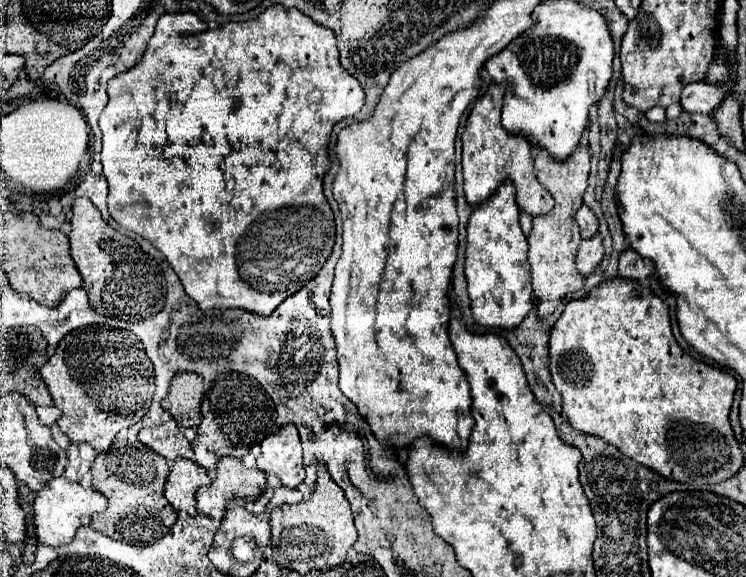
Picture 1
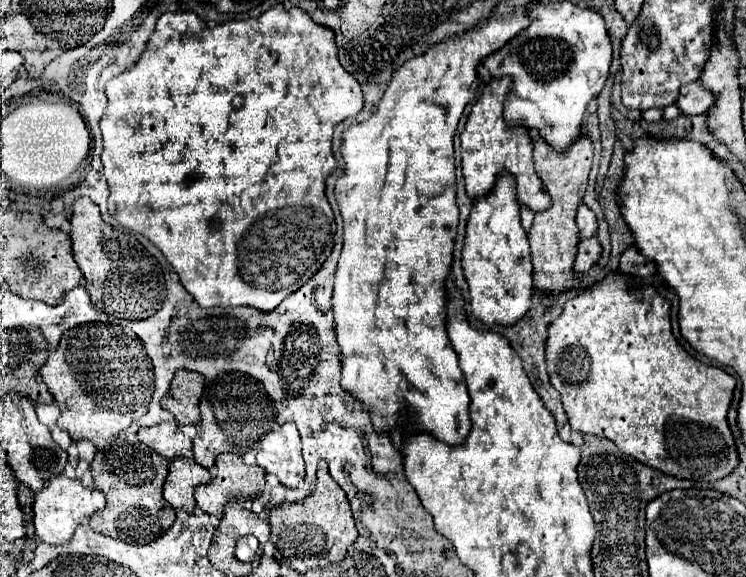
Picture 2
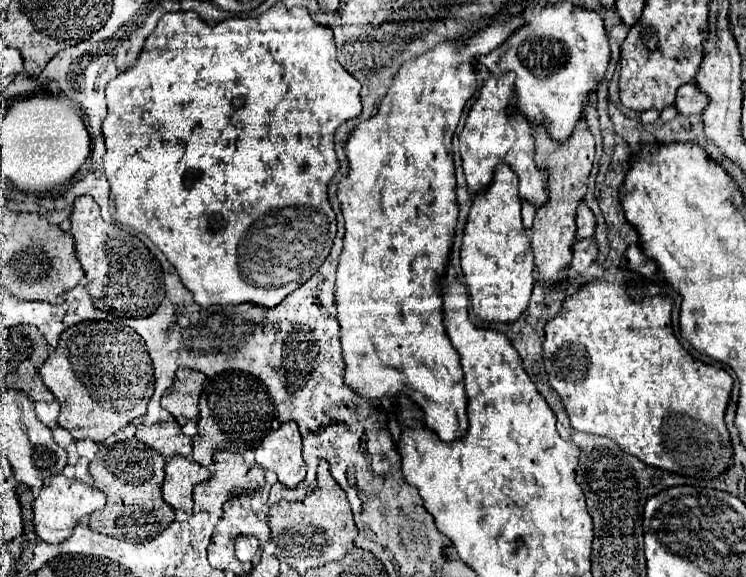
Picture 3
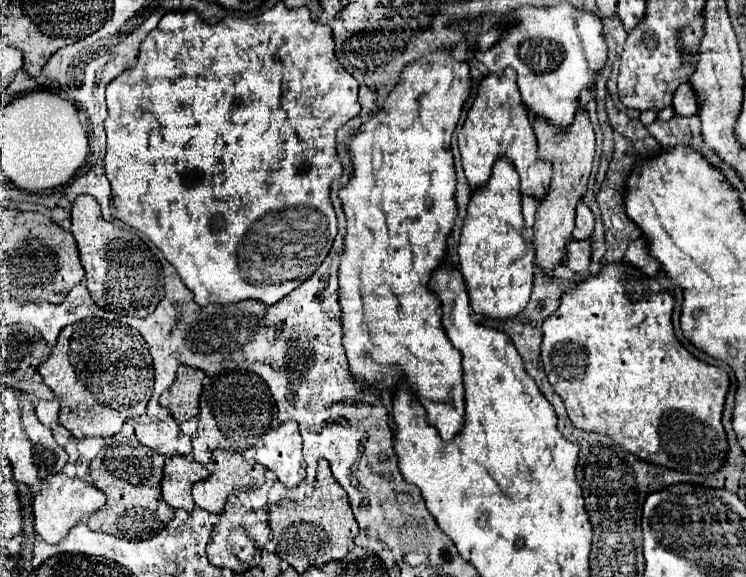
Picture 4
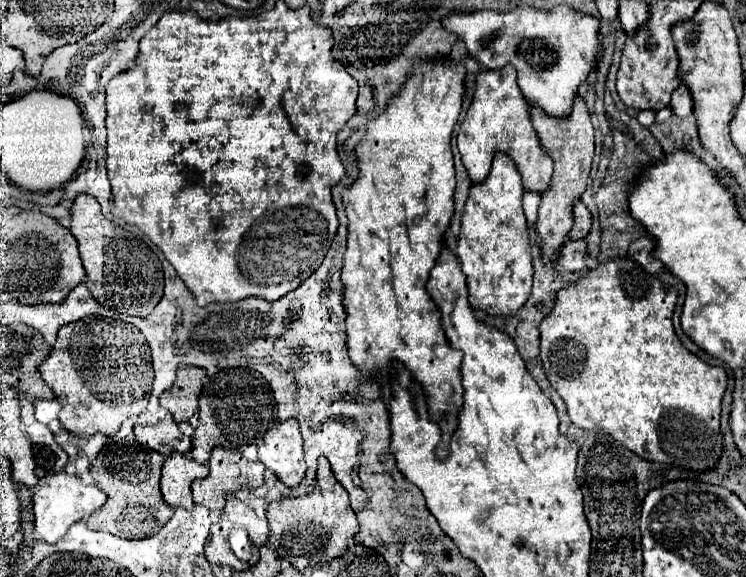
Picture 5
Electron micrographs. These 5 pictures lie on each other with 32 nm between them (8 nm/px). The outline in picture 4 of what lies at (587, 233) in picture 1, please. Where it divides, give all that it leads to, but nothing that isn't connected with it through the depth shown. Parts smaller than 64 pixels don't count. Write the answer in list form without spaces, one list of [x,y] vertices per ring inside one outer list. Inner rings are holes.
[[[580,202],[576,206],[576,226],[572,232],[574,240],[584,240],[592,234],[594,230],[594,214],[588,210],[588,206],[584,202]]]

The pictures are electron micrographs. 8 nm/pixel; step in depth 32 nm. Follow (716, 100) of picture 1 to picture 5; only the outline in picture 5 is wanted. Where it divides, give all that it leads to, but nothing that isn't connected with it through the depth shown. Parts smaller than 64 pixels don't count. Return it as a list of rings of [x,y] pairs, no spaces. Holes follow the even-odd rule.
[[[678,86],[676,92],[672,92],[670,110],[676,116],[690,116],[692,114],[692,98],[690,98],[690,92],[686,86]]]

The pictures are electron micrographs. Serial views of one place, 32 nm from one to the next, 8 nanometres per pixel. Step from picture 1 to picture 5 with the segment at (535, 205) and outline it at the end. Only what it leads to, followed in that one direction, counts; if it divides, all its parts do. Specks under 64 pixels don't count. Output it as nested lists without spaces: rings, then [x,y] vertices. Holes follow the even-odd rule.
[[[506,64],[500,70],[482,70],[476,74],[474,82],[474,98],[458,132],[458,150],[470,180],[482,182],[490,172],[494,152],[506,152],[522,174],[524,188],[544,192],[552,176],[552,158],[540,148],[540,138],[530,122],[528,102],[516,84],[516,70],[512,64]]]

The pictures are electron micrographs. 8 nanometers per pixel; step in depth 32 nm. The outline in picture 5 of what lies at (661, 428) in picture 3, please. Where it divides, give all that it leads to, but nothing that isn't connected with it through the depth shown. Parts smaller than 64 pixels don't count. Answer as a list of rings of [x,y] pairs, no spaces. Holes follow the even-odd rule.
[[[618,256],[608,262],[598,264],[598,268],[588,270],[588,274],[580,276],[574,282],[574,286],[568,286],[568,288],[562,288],[560,292],[556,292],[556,308],[552,308],[552,312],[540,324],[540,350],[542,350],[540,358],[542,358],[544,370],[546,370],[546,376],[552,384],[552,388],[566,402],[568,416],[578,428],[610,434],[612,438],[622,442],[622,446],[626,446],[628,450],[632,450],[634,454],[638,454],[640,458],[650,460],[650,462],[662,462],[662,464],[688,468],[688,470],[710,470],[716,464],[716,456],[722,448],[722,434],[720,434],[718,422],[720,422],[720,400],[722,400],[722,394],[728,384],[726,370],[720,366],[710,366],[704,360],[698,360],[690,350],[686,350],[682,346],[680,338],[674,332],[672,320],[670,320],[674,306],[678,302],[678,290],[664,288],[664,286],[666,284],[662,284],[656,276],[648,276],[648,272],[644,272],[644,268],[640,268],[640,264],[636,264],[634,260],[628,260],[628,256]]]

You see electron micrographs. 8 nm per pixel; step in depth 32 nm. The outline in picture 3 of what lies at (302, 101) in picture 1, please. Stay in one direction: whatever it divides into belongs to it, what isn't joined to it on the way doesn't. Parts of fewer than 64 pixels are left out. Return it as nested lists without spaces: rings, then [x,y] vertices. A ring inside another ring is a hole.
[[[276,2],[268,12],[258,18],[228,18],[224,22],[218,22],[216,26],[208,26],[196,12],[164,14],[158,20],[152,36],[148,36],[148,40],[144,42],[136,66],[108,82],[106,102],[108,116],[102,124],[102,130],[106,138],[104,172],[112,188],[110,214],[124,226],[146,234],[164,252],[168,262],[176,268],[182,284],[194,294],[194,300],[200,306],[208,308],[212,304],[226,306],[252,302],[272,308],[314,276],[314,272],[330,254],[336,236],[336,216],[328,202],[328,184],[340,170],[340,162],[334,152],[334,130],[346,120],[356,118],[362,110],[360,84],[336,60],[336,46],[330,26],[316,24],[306,8],[288,10],[282,2]],[[272,208],[280,210],[278,214],[268,216],[264,224],[260,224],[258,234],[254,234],[254,226],[248,230],[250,234],[244,232],[244,228],[248,228],[248,224],[252,224],[256,216],[264,216],[264,212],[272,212]]]

